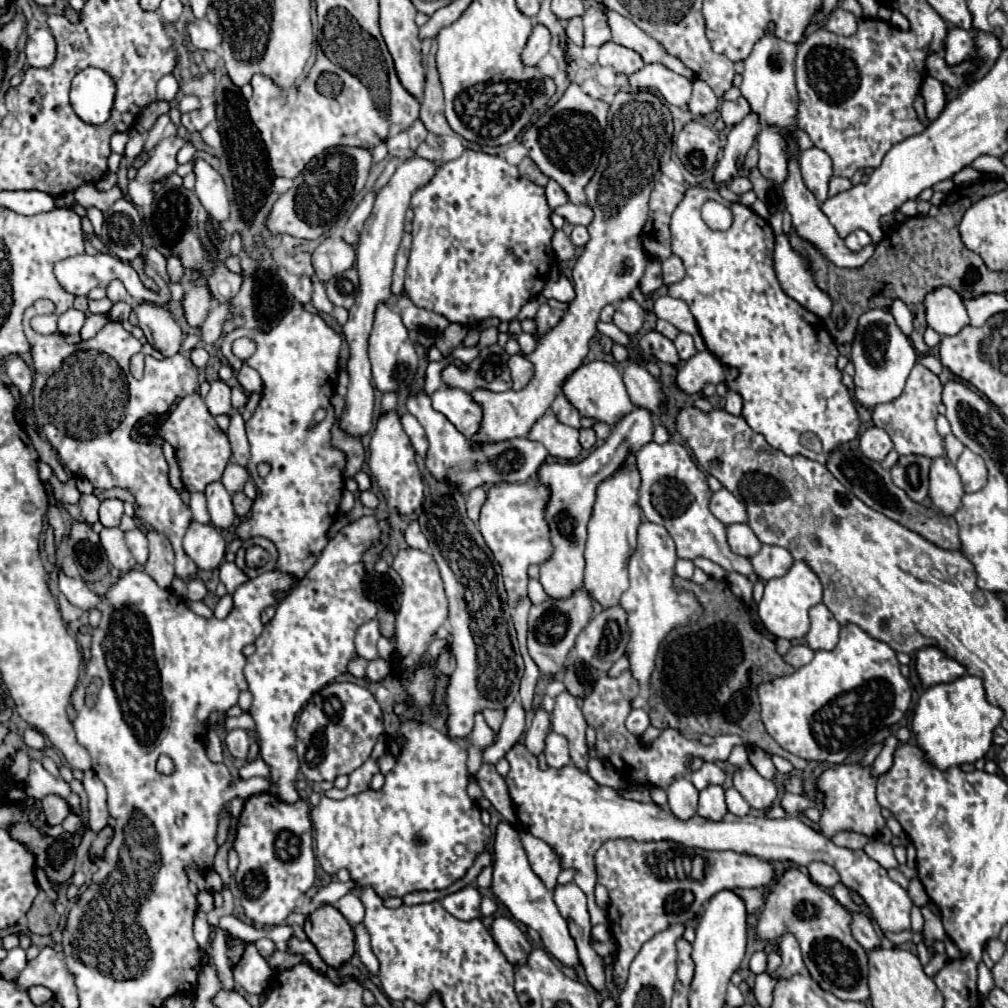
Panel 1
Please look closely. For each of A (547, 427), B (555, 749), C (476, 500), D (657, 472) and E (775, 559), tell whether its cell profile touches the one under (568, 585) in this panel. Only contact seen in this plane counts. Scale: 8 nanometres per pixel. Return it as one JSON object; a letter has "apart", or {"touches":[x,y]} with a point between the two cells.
{"A":{"touches":[568,461]},"B":"apart","C":"apart","D":{"touches":[643,446]},"E":"apart"}

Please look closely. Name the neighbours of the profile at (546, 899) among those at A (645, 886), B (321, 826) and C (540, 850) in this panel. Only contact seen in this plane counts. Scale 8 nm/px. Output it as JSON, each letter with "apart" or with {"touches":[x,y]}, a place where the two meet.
{"A":"apart","B":{"touches":[492,840]},"C":{"touches":[531,865]}}

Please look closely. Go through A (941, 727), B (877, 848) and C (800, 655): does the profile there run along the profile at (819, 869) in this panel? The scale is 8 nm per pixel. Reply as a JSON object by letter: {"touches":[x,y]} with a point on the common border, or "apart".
{"A":"apart","B":"apart","C":"apart"}

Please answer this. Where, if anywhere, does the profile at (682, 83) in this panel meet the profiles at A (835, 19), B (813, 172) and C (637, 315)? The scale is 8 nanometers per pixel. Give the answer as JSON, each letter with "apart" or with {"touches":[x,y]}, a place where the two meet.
{"A":"apart","B":"apart","C":"apart"}

